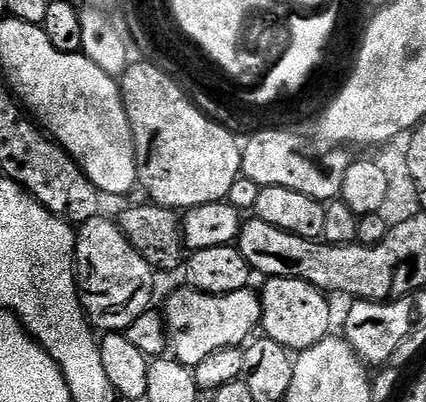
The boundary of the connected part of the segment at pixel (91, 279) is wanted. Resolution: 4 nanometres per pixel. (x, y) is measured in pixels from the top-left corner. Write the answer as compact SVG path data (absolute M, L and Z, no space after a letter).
M105 217L87 219L79 224L76 237L76 277L84 313L104 333L120 333L144 311L153 306L152 290L157 276L154 268L130 245L119 226Z

